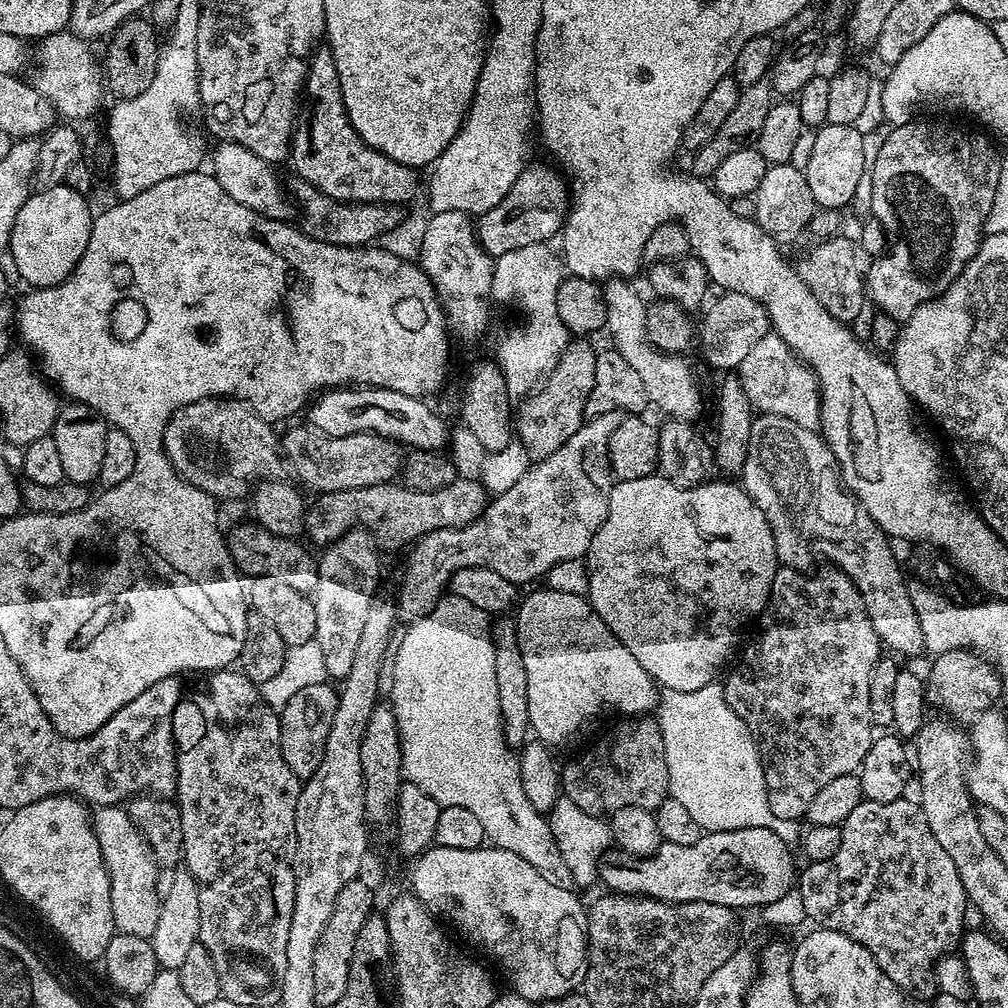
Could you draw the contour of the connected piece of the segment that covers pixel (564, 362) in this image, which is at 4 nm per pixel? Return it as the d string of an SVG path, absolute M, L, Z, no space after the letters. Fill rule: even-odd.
M584 338L573 339L558 358L552 372L523 401L524 409L521 412L519 409L516 432L529 457L535 461L554 454L585 422L586 398L590 398L590 390L594 390L594 362L597 354L597 349L587 343L589 341Z

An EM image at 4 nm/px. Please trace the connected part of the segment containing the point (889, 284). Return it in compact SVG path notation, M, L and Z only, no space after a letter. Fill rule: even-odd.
M913 118L893 128L896 129L881 142L876 157L870 160L871 215L880 223L887 240L886 254L875 257L869 268L867 265L866 292L883 315L903 322L918 306L941 296L980 248L986 214L994 204L994 190L998 190L1000 156L992 149L993 141L987 135L956 124Z

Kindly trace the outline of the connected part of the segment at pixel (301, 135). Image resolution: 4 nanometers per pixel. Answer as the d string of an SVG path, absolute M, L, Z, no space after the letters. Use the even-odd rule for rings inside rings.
M317 47L307 61L308 101L303 101L291 135L290 163L296 167L295 175L324 196L345 204L407 205L407 200L415 198L416 187L422 184L421 177L420 180L416 177L417 169L407 168L400 161L374 151L356 135L348 123L339 90L340 75L331 48Z

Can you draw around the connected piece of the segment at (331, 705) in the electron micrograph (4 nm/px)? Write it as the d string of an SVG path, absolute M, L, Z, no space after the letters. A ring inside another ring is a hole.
M331 683L303 687L278 713L280 718L280 753L294 770L294 774L305 781L310 779L314 770L318 770L318 762L322 762L322 754L326 750L326 738L330 738L330 722L334 722L334 710L338 710L340 697L337 689L331 688Z

